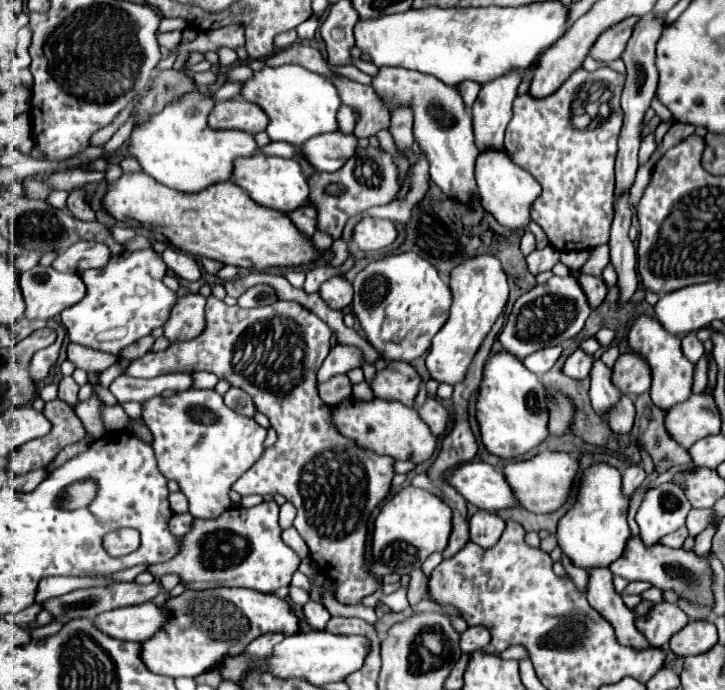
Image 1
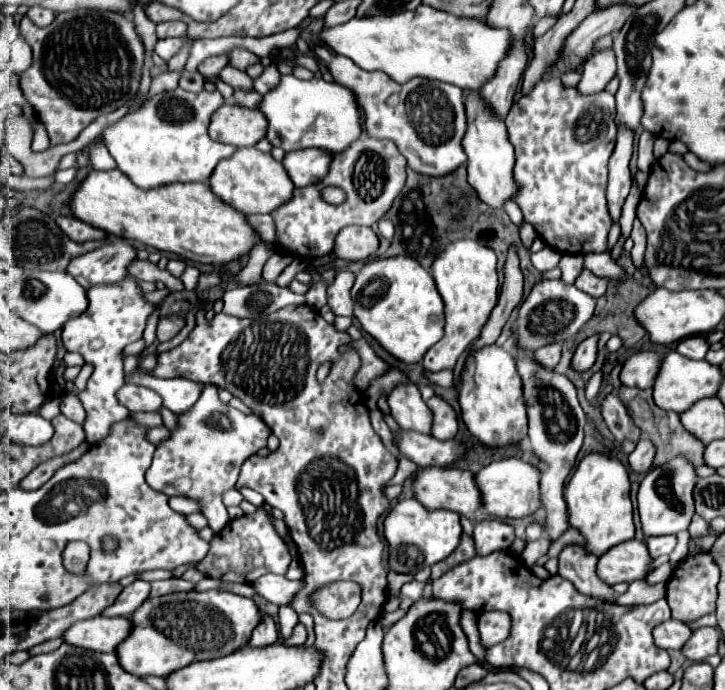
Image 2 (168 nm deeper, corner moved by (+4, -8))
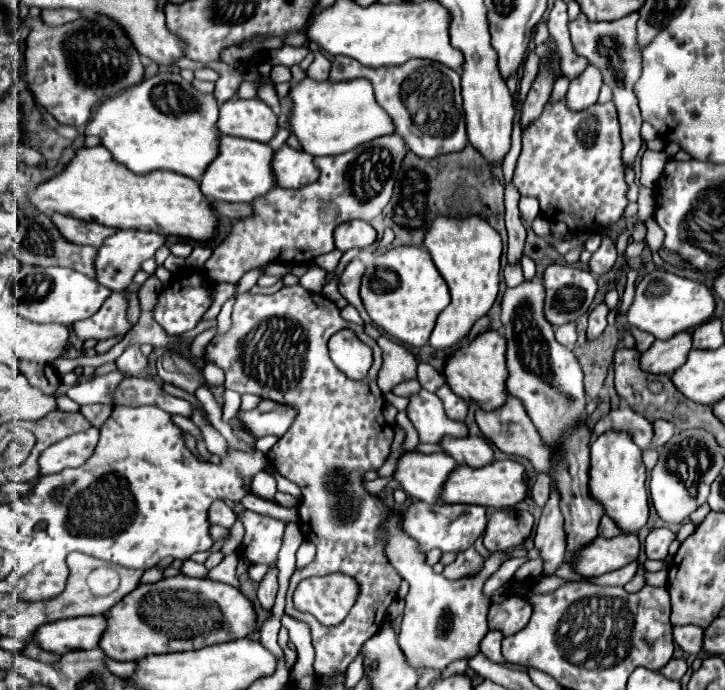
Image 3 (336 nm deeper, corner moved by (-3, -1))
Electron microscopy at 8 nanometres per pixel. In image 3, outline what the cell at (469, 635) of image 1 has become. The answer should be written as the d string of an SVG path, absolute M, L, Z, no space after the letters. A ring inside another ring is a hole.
M510 595L502 603L494 603L488 613L488 625L490 629L498 629L504 635L518 633L532 617L532 605L520 597L520 595Z

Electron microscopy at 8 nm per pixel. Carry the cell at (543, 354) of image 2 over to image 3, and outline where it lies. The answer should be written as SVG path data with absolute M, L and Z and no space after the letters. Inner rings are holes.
M564 323L556 327L556 341L562 343L564 347L572 349L576 343L576 323Z

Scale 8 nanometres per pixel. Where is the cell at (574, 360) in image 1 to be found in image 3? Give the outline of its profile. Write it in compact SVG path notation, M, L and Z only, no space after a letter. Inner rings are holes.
M604 301L592 309L592 313L588 315L588 337L596 337L604 331L606 315L608 315L608 307Z

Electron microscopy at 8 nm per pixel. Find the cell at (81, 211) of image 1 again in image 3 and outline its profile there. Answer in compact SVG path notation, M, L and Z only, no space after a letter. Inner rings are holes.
M54 213L50 219L54 227L60 231L60 235L68 239L68 243L76 243L76 245L90 245L100 249L104 239L116 233L116 229L112 227L104 227L100 223L84 223L80 219L62 213Z

